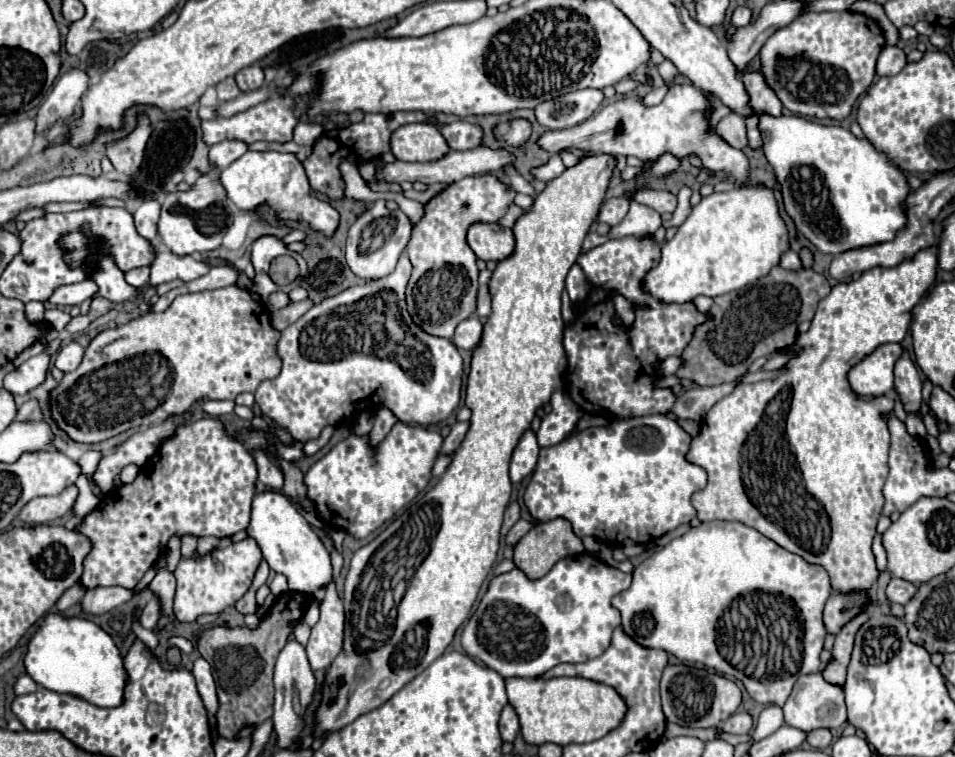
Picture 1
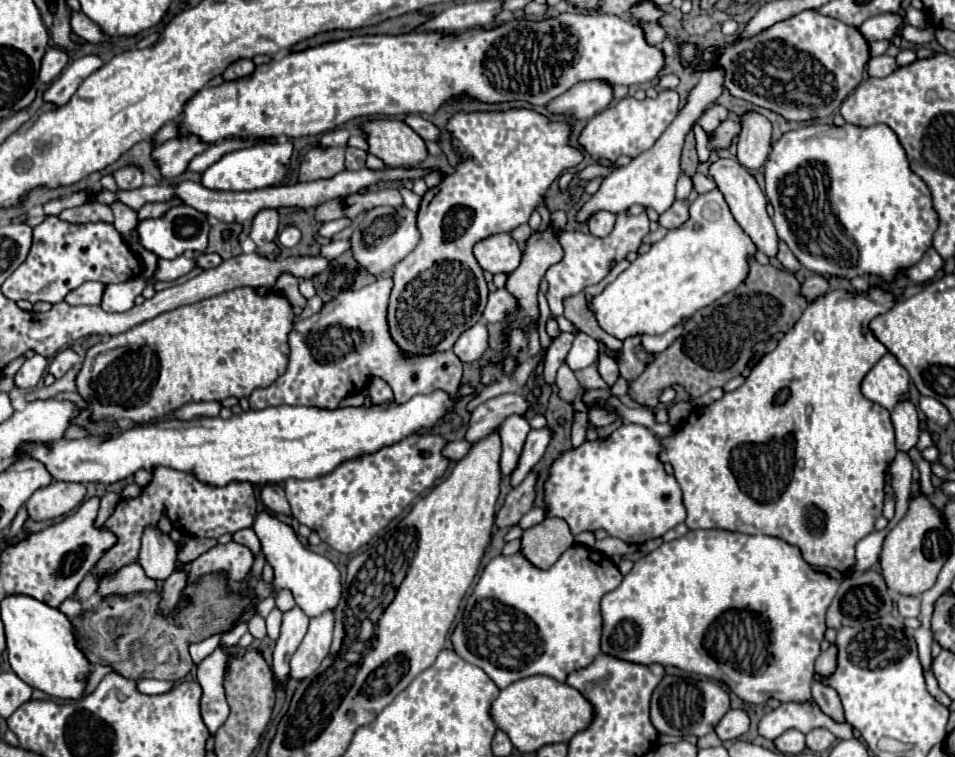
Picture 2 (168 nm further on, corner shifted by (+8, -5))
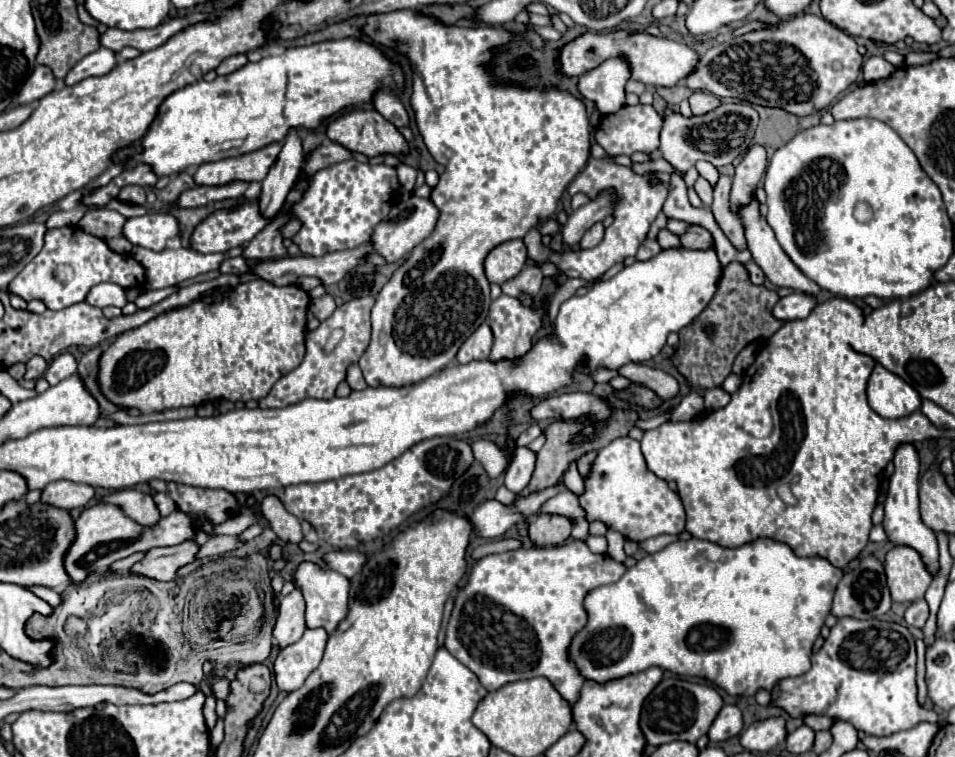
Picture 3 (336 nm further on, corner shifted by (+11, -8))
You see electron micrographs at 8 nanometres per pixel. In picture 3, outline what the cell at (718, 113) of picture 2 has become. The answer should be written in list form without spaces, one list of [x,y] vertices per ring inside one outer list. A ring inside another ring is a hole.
[[[695,91],[691,97],[689,97],[689,105],[691,105],[691,111],[695,115],[703,115],[703,113],[709,113],[713,111],[721,101],[711,95],[711,93],[703,93],[703,91]]]

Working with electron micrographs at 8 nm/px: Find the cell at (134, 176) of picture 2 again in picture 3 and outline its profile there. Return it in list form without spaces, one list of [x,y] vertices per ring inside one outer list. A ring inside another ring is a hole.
[[[127,185],[125,189],[121,189],[117,199],[131,205],[145,205],[145,189],[139,185]]]

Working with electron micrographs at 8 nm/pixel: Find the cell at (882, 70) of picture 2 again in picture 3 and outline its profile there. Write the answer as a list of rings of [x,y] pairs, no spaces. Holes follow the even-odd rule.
[[[869,57],[863,63],[863,79],[867,83],[879,81],[879,79],[887,79],[893,71],[895,71],[895,67],[891,63],[887,63],[883,57]]]

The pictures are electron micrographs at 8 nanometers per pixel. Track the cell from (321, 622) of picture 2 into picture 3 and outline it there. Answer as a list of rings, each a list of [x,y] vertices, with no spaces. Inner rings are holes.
[[[305,629],[299,641],[279,651],[273,663],[275,681],[277,681],[279,691],[291,693],[305,683],[311,671],[315,671],[317,665],[321,663],[325,643],[327,643],[325,629]]]

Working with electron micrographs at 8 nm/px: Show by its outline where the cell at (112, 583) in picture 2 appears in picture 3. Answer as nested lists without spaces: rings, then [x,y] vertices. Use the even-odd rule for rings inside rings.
[[[185,541],[173,547],[157,547],[151,549],[143,561],[135,563],[131,573],[147,575],[157,581],[171,581],[175,579],[177,571],[195,561],[199,545],[195,541]]]

